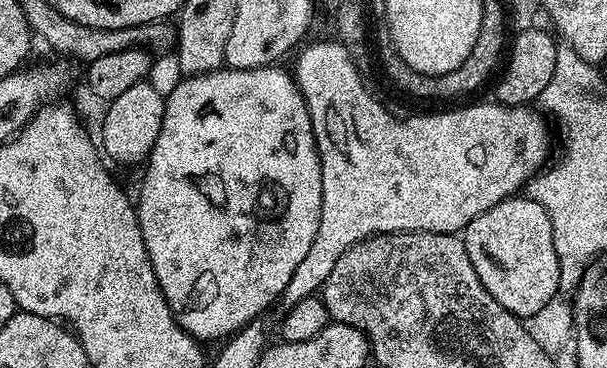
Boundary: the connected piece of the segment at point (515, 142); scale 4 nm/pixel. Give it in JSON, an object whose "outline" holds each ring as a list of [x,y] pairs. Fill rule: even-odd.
{"outline":[[[330,39],[330,41],[317,41],[314,45],[307,45],[296,54],[297,62],[291,65],[291,72],[294,81],[297,82],[297,89],[305,100],[313,128],[313,137],[317,140],[317,154],[321,160],[321,178],[323,179],[321,188],[323,203],[319,211],[319,231],[315,231],[315,240],[311,243],[307,255],[303,255],[299,267],[295,267],[295,275],[291,275],[291,283],[287,283],[287,287],[280,295],[279,301],[280,304],[283,303],[282,306],[288,307],[299,303],[299,299],[314,296],[325,284],[327,275],[331,275],[335,263],[339,263],[339,255],[343,255],[343,251],[347,251],[355,243],[380,233],[460,234],[471,223],[471,219],[483,215],[483,211],[495,207],[495,203],[503,203],[507,198],[520,194],[526,188],[529,178],[534,177],[542,168],[541,163],[545,159],[545,152],[549,149],[549,133],[545,130],[544,119],[546,120],[546,118],[536,108],[533,110],[533,107],[524,105],[503,105],[490,99],[490,101],[483,102],[482,105],[465,105],[462,109],[449,109],[446,113],[425,113],[422,117],[396,117],[395,114],[388,113],[369,94],[368,87],[361,82],[361,77],[357,74],[358,62],[350,57],[349,50],[340,41]]]}

